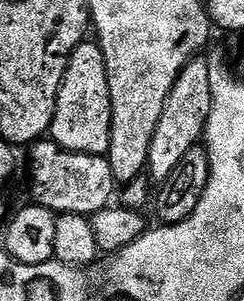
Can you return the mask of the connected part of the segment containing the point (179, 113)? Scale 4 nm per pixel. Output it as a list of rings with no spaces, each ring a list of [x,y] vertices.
[[[207,56],[193,57],[192,61],[186,63],[186,67],[178,75],[170,95],[166,95],[166,107],[162,107],[162,115],[158,118],[158,127],[154,127],[154,139],[150,139],[150,155],[146,173],[153,182],[162,183],[166,179],[170,179],[174,167],[178,167],[178,163],[182,163],[186,151],[197,148],[204,140],[212,102],[208,62]]]

